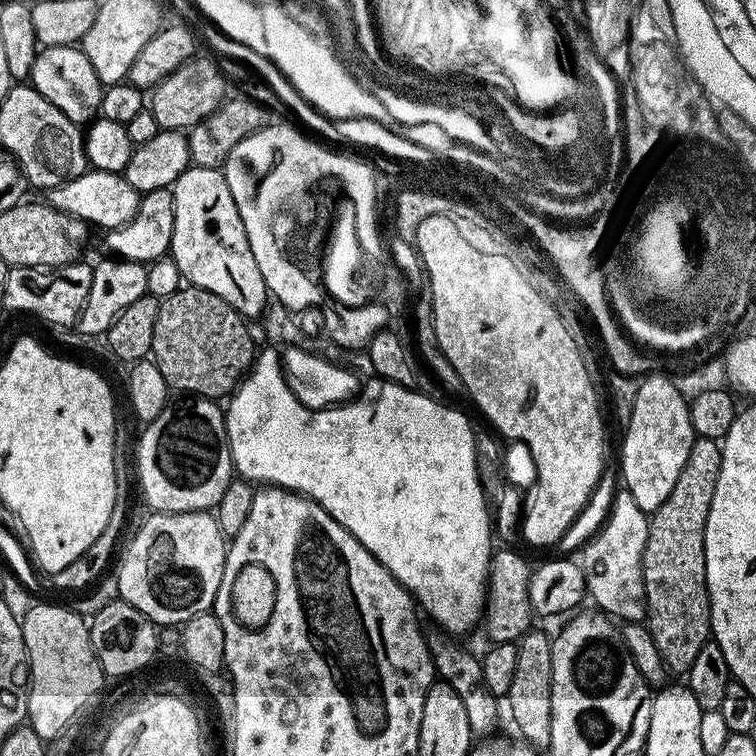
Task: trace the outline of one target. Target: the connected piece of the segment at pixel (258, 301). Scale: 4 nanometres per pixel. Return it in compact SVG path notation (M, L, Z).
M189 166L171 189L174 198L174 234L170 255L181 277L186 278L189 285L218 294L245 318L263 317L270 303L270 293L262 278L262 270L258 270L258 262L254 262L254 250L250 250L238 206L234 206L234 194L230 194L230 186L226 186L223 171L220 168Z

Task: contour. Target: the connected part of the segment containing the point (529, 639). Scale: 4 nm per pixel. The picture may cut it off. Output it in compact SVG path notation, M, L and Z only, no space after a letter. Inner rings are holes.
M529 630L516 644L518 666L514 669L514 682L506 697L508 712L520 731L519 739L531 744L537 750L547 749L550 742L550 718L552 717L552 679L554 678L554 658L549 633Z

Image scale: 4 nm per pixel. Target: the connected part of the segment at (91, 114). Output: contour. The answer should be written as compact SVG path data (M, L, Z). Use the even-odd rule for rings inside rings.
M70 44L41 47L34 58L30 83L75 124L84 126L97 119L104 88L98 74L94 74L94 66L90 66L90 58L86 58L83 47Z

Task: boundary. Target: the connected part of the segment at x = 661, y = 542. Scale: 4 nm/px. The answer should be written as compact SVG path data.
M703 438L693 439L690 446L690 456L686 458L686 466L682 466L682 474L678 474L678 482L674 482L674 490L670 490L670 498L658 506L658 510L651 513L648 521L648 533L646 534L646 550L642 550L642 578L644 579L644 606L646 609L646 627L654 638L654 646L658 648L658 654L662 658L665 669L669 673L680 672L686 674L690 666L694 666L694 658L698 658L698 650L712 636L712 611L710 610L710 598L706 586L706 558L704 557L704 539L706 538L706 514L710 514L710 502L714 502L714 486L718 486L718 470L722 470L722 454L720 444L715 440Z

